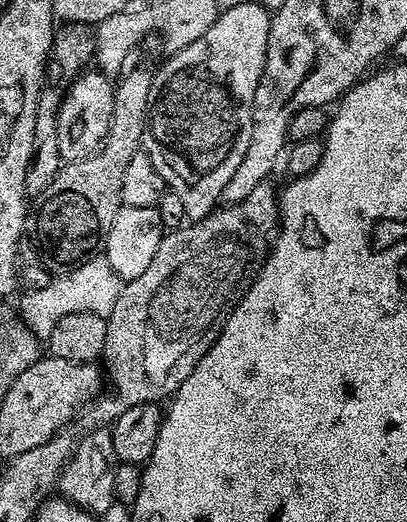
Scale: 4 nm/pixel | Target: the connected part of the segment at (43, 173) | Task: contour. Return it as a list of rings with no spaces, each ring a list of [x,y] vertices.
[[[64,24],[55,29],[48,61],[44,67],[44,83],[40,85],[40,97],[34,118],[36,133],[44,134],[44,132],[48,132],[48,137],[45,140],[43,137],[32,153],[32,163],[28,170],[29,189],[39,190],[46,187],[61,170],[62,161],[58,142],[55,135],[52,135],[58,130],[58,110],[62,106],[64,96],[68,93],[68,87],[75,82],[77,76],[81,75],[93,63],[95,55],[96,40],[93,29],[89,25]]]

